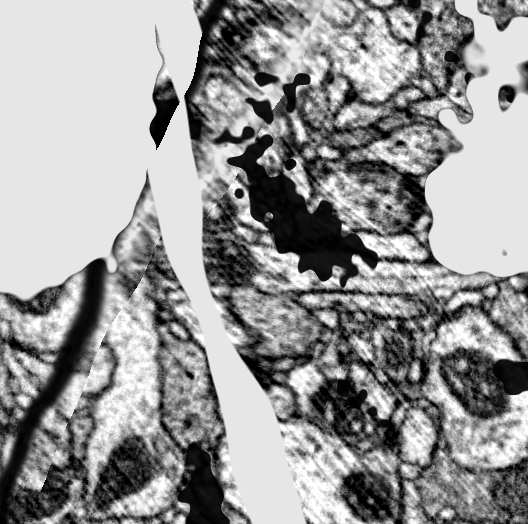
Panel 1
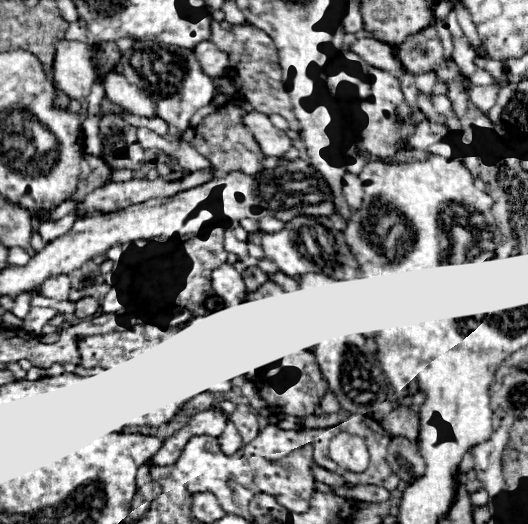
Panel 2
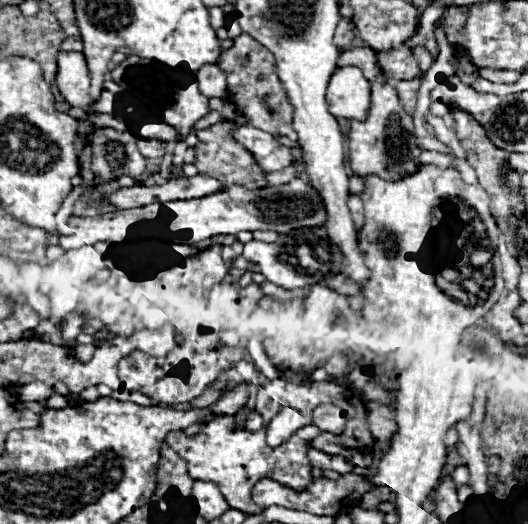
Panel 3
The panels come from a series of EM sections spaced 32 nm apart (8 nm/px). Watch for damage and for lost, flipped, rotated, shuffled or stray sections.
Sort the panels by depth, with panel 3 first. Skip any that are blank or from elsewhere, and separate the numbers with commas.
3, 1, 2

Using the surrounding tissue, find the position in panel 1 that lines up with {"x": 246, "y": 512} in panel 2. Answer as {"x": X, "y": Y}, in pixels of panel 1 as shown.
{"x": 361, "y": 8}

